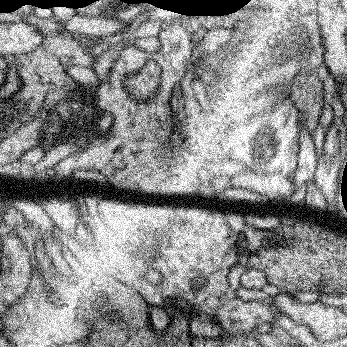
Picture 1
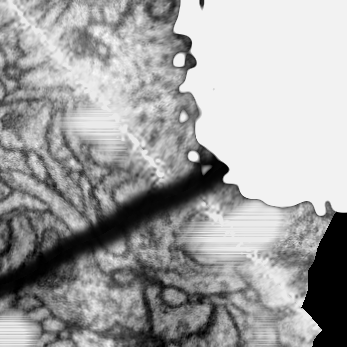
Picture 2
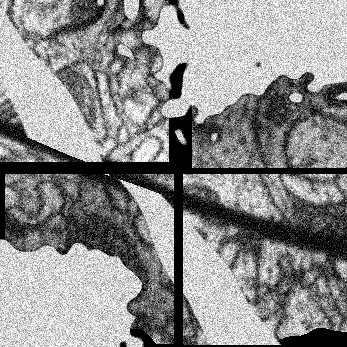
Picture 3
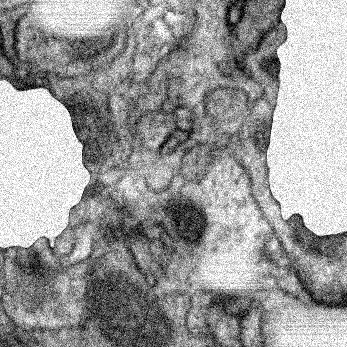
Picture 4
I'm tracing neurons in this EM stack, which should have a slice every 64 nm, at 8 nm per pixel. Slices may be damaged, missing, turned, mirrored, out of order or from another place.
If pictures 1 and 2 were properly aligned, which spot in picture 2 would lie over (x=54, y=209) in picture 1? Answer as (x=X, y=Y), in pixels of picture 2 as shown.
(x=67, y=213)

